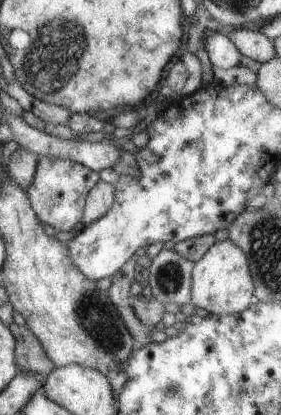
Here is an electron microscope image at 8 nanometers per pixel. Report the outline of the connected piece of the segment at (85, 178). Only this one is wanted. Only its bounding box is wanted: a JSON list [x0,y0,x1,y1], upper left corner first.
[28,156,101,231]

